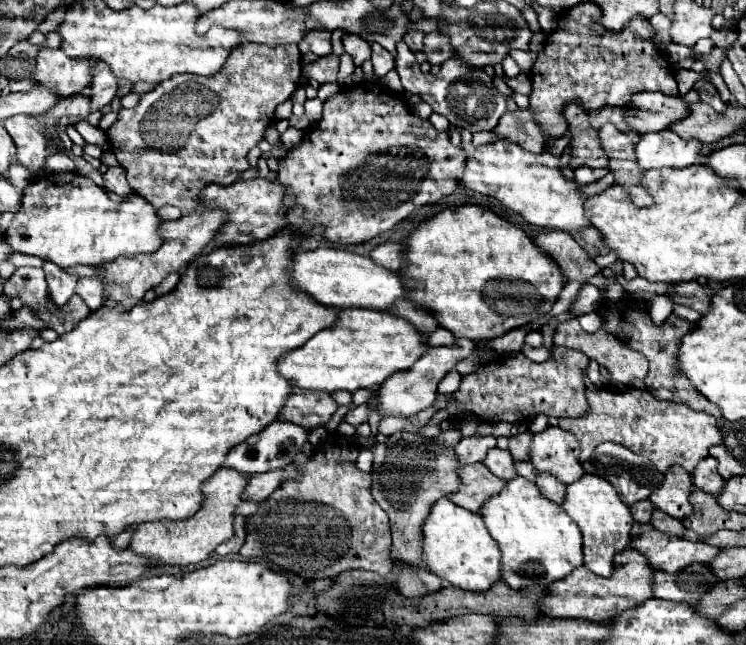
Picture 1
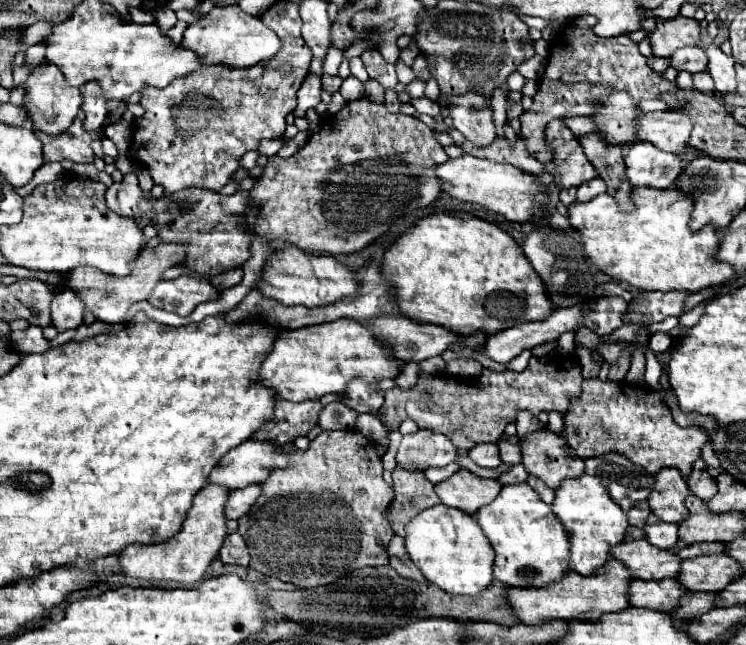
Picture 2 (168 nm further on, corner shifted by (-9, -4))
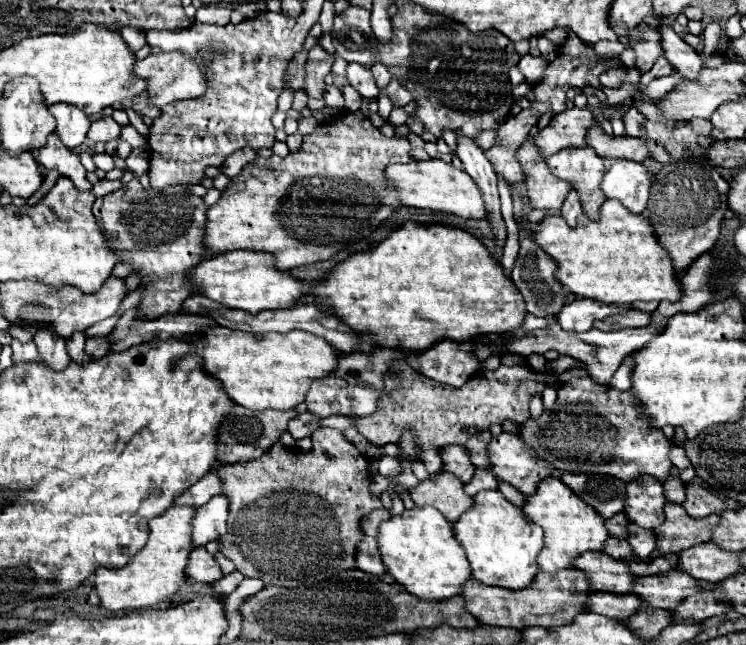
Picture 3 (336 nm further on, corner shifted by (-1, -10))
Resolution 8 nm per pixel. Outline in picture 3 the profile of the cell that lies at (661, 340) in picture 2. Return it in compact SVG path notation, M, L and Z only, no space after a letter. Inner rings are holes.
M627 356L618 370L614 373L610 386L613 388L627 391L630 390L631 384L631 371L632 371L632 356Z

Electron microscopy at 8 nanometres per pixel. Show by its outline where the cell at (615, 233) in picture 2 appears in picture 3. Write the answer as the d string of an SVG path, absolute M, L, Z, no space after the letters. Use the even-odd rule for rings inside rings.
M606 200L602 204L600 220L592 222L588 218L580 218L578 226L570 228L562 216L546 216L540 222L540 230L534 232L534 240L558 262L558 274L556 280L564 284L570 292L600 300L606 304L630 304L636 300L670 300L676 302L682 298L682 284L676 280L678 272L672 266L672 258L666 252L666 248L658 242L656 232L652 230L652 224L646 216L634 214L628 208L624 208L618 200Z

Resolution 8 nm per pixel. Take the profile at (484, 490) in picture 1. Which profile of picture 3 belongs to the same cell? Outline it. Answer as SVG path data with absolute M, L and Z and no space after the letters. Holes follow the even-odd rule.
M442 472L432 480L424 480L410 490L418 506L434 506L448 522L456 522L464 512L474 508L474 498L464 492L464 482L450 472Z

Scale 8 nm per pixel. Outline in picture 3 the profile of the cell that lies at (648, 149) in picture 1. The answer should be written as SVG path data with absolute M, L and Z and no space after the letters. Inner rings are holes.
M616 160L604 174L602 190L606 198L620 200L632 212L644 212L650 196L652 174L640 162Z

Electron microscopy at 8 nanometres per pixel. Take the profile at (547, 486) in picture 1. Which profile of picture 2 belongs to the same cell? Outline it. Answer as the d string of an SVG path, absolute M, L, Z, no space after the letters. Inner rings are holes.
M528 476L526 482L530 484L530 488L534 488L534 490L538 492L538 496L540 496L544 502L548 502L548 504L552 502L552 494L554 494L554 490L550 490L544 482L540 482L540 480L534 478L534 476Z

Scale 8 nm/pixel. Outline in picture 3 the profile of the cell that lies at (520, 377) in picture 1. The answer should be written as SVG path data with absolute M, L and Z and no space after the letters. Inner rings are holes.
M396 360L390 364L398 372L398 378L388 378L386 374L386 388L382 392L382 400L378 400L378 412L374 416L366 416L356 420L358 432L368 438L376 446L384 446L388 442L398 442L404 430L418 432L418 444L422 446L422 462L426 470L434 470L434 458L426 458L434 448L442 448L448 444L466 446L466 442L478 434L488 430L492 424L502 424L506 418L514 422L528 420L528 404L534 394L542 394L546 386L554 386L556 390L562 386L558 380L550 382L546 374L532 370L528 364L522 366L504 366L500 364L498 370L480 370L476 372L462 388L452 388L448 384L438 384L420 372L412 370L404 360Z

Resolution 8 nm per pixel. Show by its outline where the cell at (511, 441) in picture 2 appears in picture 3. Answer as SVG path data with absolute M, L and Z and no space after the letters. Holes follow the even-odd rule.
M480 432L478 436L470 438L470 444L466 444L466 450L470 452L472 464L476 468L484 468L490 470L490 456L488 456L488 444L492 440L490 432Z

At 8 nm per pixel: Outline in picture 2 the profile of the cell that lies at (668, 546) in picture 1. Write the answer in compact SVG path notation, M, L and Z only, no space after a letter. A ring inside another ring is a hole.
M646 540L620 542L610 548L610 556L620 560L636 580L664 580L676 578L680 570L680 558L668 550L660 550Z

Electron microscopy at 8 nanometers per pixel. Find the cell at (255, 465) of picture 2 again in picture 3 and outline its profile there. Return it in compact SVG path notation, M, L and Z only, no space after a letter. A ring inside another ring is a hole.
M214 468L204 478L200 478L194 486L190 486L182 496L178 496L176 504L202 506L216 494L222 494L222 480L220 480L220 476L218 476L218 472Z

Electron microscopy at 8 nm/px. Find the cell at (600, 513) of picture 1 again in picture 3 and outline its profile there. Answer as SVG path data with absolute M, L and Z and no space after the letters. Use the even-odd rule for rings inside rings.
M550 476L538 484L538 492L530 496L524 504L526 514L544 530L544 548L538 554L540 570L544 572L558 572L566 568L574 568L578 556L588 550L602 550L604 542L608 540L608 530L604 526L604 518L590 508L578 494L574 494L560 478Z

